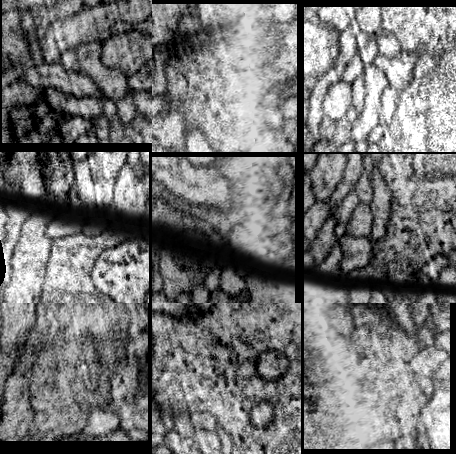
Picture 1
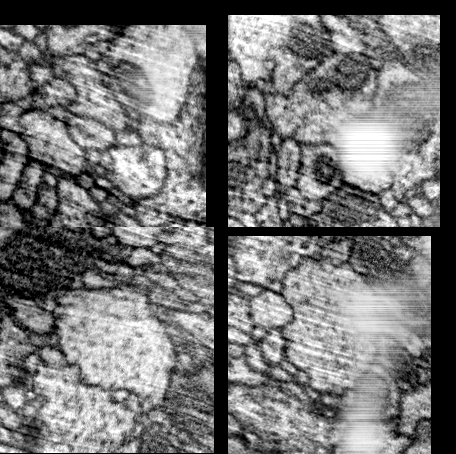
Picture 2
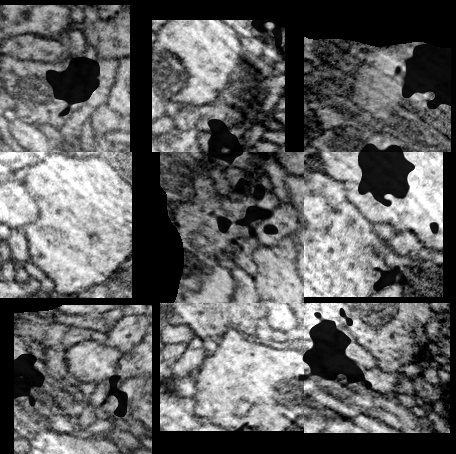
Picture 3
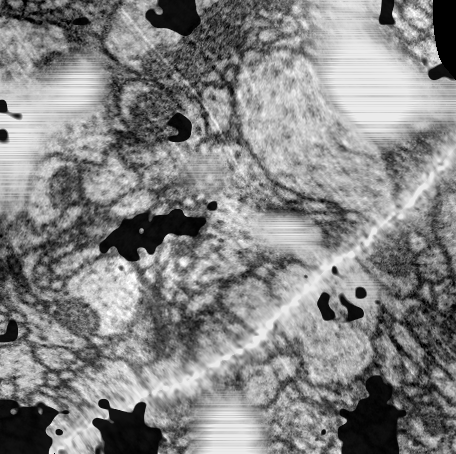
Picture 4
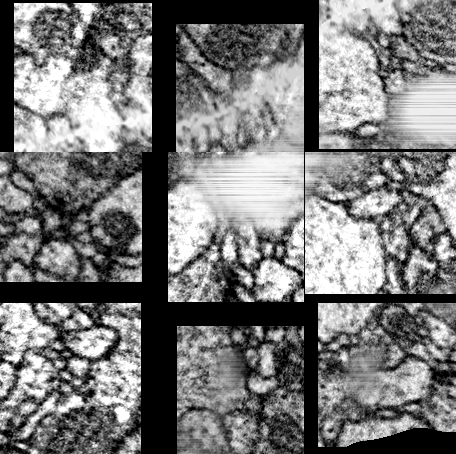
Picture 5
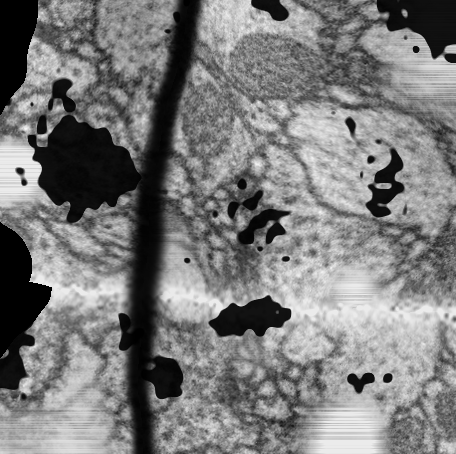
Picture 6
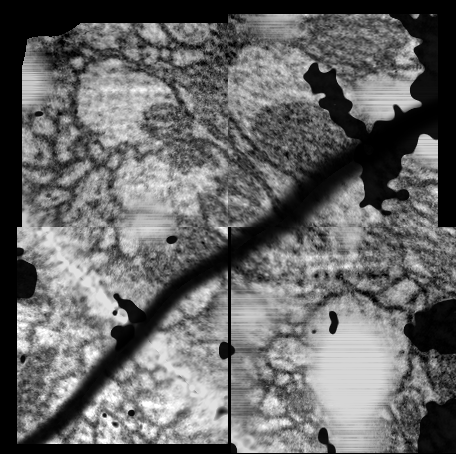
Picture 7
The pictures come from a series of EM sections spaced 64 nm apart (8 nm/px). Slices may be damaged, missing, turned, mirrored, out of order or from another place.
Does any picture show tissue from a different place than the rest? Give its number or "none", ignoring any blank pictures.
1

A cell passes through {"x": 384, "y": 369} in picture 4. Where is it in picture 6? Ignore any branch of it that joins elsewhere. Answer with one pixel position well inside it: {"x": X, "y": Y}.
{"x": 443, "y": 406}

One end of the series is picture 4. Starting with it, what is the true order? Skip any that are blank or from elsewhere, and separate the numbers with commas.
4, 3, 2, 6, 7, 5

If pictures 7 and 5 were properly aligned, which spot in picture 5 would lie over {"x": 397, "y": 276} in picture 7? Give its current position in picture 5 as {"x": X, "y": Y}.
{"x": 367, "y": 185}

